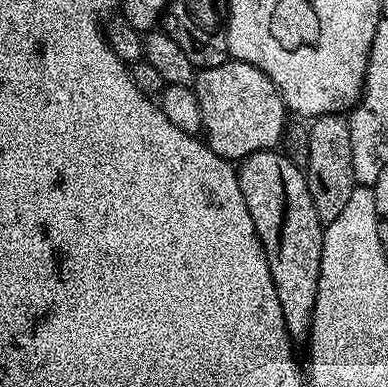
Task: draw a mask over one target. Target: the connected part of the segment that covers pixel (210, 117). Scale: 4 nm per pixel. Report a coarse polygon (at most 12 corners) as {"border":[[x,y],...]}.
{"border":[[259,68],[200,71],[203,141],[240,160],[282,145],[287,107]]}

